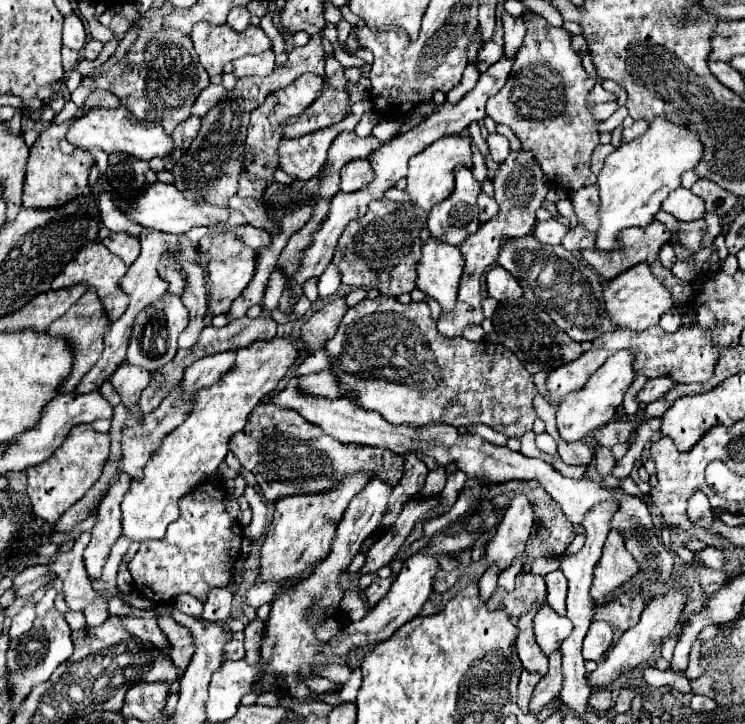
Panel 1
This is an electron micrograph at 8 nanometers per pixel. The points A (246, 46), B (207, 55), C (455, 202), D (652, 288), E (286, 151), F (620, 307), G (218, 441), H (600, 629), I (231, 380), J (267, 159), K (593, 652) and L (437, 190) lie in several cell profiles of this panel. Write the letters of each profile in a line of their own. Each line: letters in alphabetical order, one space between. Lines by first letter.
A B
C
D F
E
G I
H K
J
L

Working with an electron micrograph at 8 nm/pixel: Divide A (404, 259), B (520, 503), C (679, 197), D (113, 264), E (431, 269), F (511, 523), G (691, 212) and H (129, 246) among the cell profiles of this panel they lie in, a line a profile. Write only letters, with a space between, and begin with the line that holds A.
A
B F
C G
D
E
H

